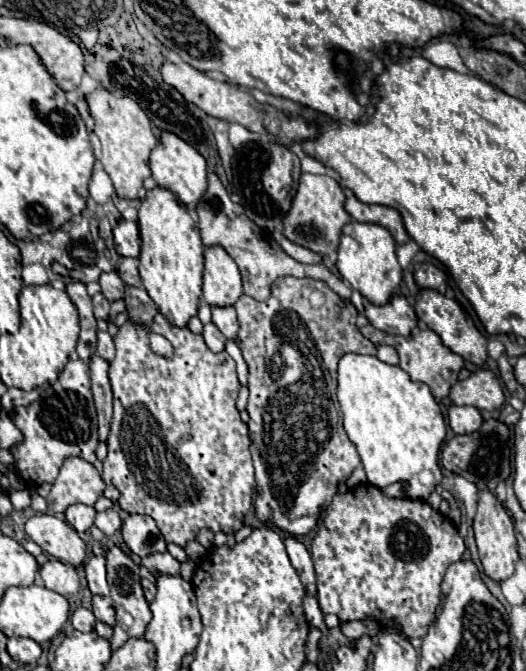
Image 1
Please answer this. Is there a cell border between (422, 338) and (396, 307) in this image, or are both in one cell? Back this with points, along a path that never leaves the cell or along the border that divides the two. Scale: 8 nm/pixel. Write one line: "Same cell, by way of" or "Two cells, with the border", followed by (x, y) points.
Two cells, with the border (370, 324), (380, 329), (380, 331), (385, 331), (392, 335), (401, 335), (402, 337), (409, 337), (411, 332), (420, 325)

